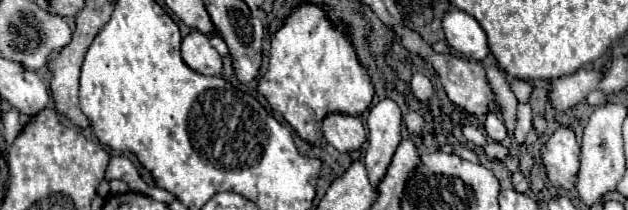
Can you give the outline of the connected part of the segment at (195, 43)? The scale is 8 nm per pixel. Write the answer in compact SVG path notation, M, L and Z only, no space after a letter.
M191 32L189 36L183 38L181 54L185 64L199 74L217 76L223 70L223 60L219 52L211 46L209 38L201 32Z

